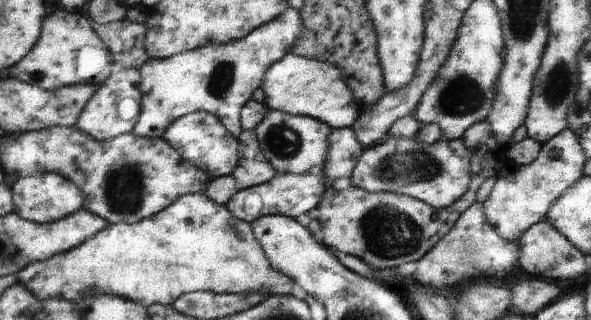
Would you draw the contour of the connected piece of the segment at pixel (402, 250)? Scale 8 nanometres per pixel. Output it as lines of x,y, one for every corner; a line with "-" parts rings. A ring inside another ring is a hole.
502,167
494,170
480,170
474,174
474,188
450,207
436,209
411,196
393,192
366,192
366,189
349,186
335,190
329,186
316,206
323,242
335,251
352,254
366,262
373,270
396,268
404,262
422,258
432,246
454,226
456,220
474,201
478,188
486,178
500,174

